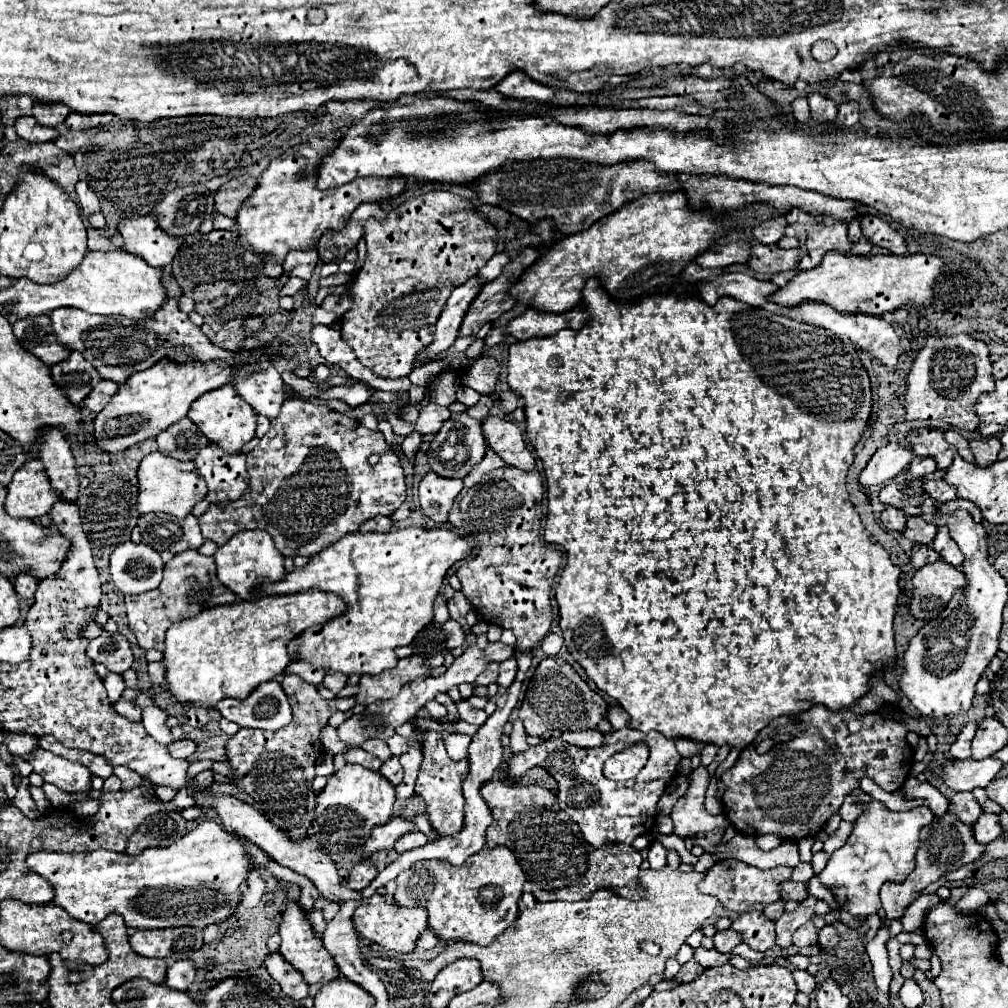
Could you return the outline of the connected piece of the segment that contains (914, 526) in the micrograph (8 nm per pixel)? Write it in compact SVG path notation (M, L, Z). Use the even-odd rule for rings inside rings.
M909 516L907 518L907 526L903 530L903 536L909 538L911 542L931 544L935 534L937 534L937 528L933 524L929 524L929 522L923 522L921 516Z

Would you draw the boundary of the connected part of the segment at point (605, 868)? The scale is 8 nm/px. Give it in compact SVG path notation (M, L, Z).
M493 778L481 786L481 796L493 814L493 822L487 828L487 846L493 848L503 844L515 854L531 882L531 892L539 902L581 900L599 888L613 888L625 898L643 896L643 892L637 892L641 854L629 844L603 848L589 846L577 822L559 808L557 796L551 790L537 784L505 784L503 780Z

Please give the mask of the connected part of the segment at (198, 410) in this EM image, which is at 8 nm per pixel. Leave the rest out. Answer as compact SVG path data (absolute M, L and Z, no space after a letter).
M225 384L225 386L219 386L219 388L215 388L215 390L209 390L209 392L201 394L201 396L191 404L191 410L189 410L187 416L199 426L199 430L201 430L211 442L217 442L223 450L229 450L229 452L239 452L241 446L255 436L257 414L255 414L255 410L233 390L231 384Z

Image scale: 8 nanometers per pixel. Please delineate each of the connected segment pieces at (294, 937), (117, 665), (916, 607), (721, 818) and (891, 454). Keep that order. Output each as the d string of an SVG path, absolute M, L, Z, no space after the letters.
M287 902L287 908L283 910L281 918L279 918L279 936L281 936L281 946L279 952L283 954L283 958L295 966L295 970L299 970L305 976L307 984L327 984L331 980L337 980L341 974L337 970L337 964L333 962L333 956L323 948L323 942L319 936L315 936L305 910L301 908L299 902Z
M103 630L99 638L89 642L87 656L93 662L105 664L107 670L115 674L123 674L133 664L133 652L131 652L129 640L121 632Z
M937 560L925 564L913 574L909 612L919 620L937 618L959 586L965 586L965 574L951 564Z
M699 766L691 772L691 782L687 792L675 802L671 810L671 820L675 824L675 834L681 838L689 838L695 834L705 834L715 828L727 828L729 822L725 814L711 816L705 806L705 790L709 784L707 766Z
M897 442L881 446L881 448L877 448L877 452L871 456L867 466L859 474L859 482L863 486L883 484L885 480L891 480L899 472L907 470L911 458L913 458L911 450L901 446L901 444L897 444Z

